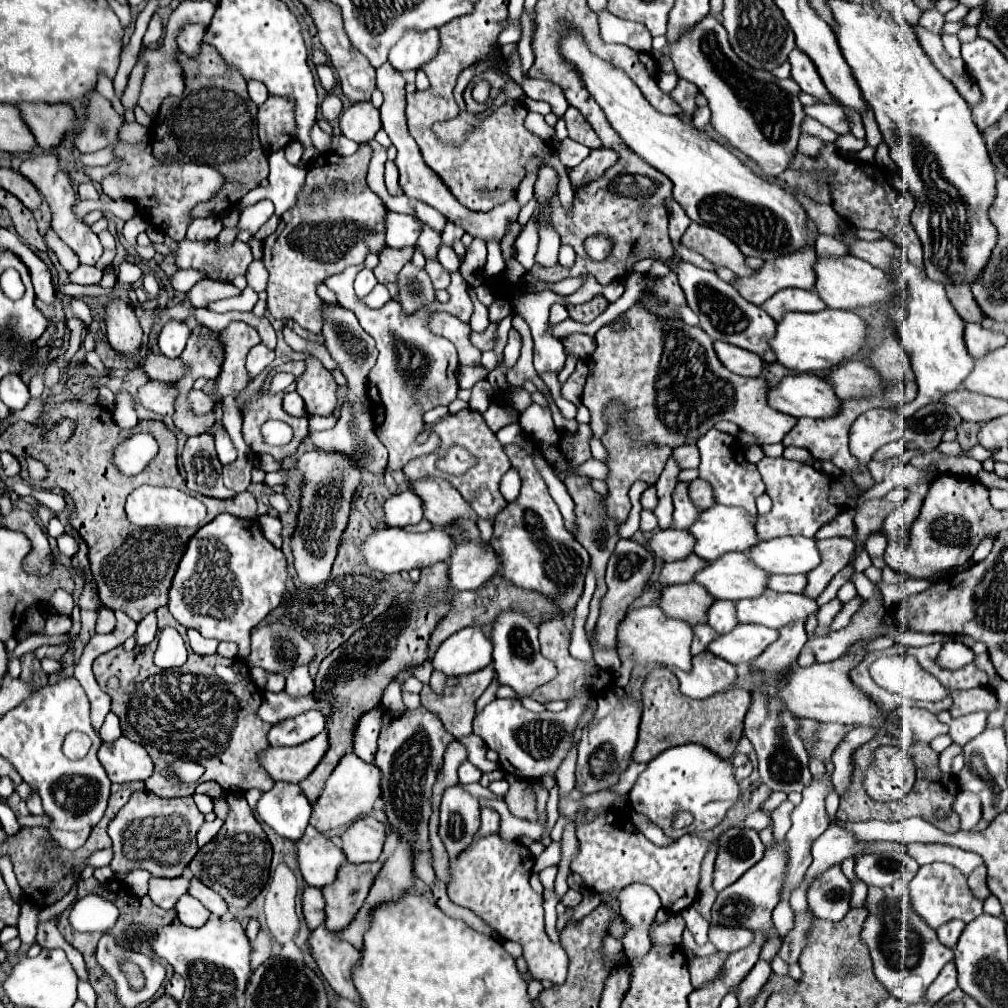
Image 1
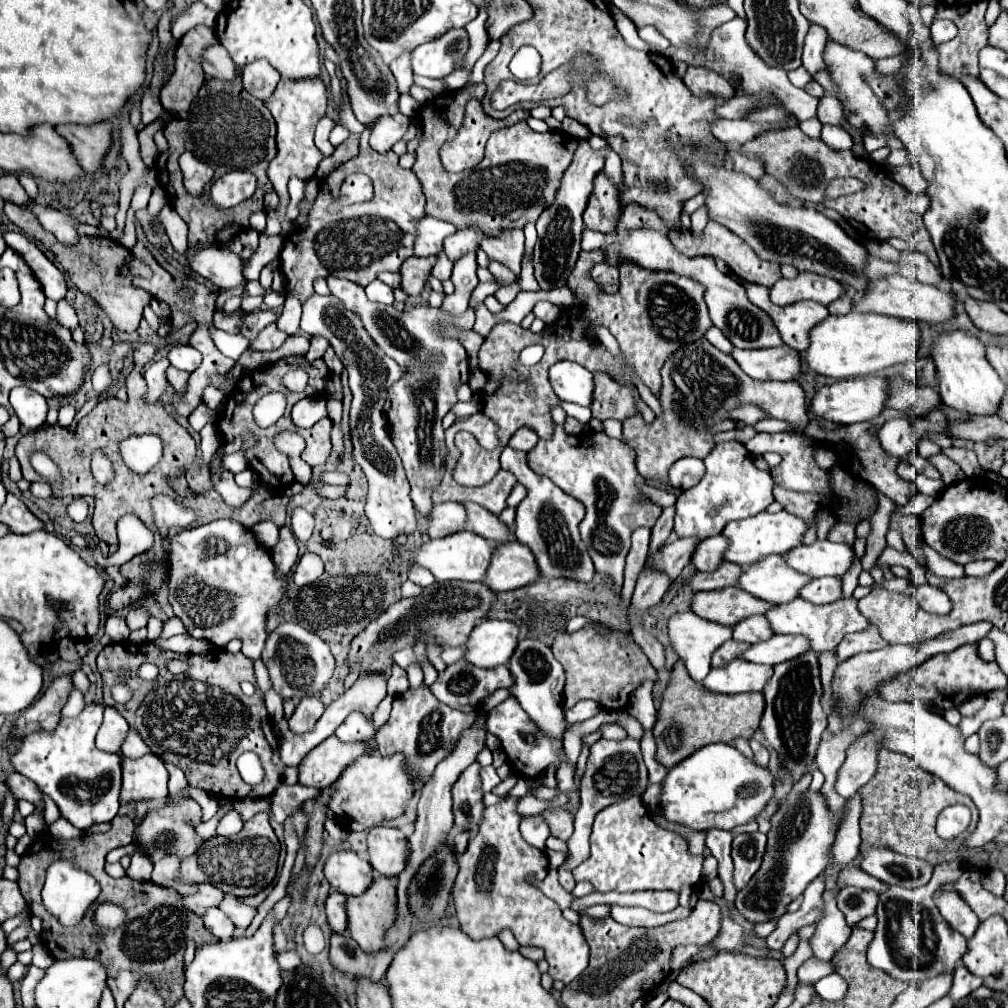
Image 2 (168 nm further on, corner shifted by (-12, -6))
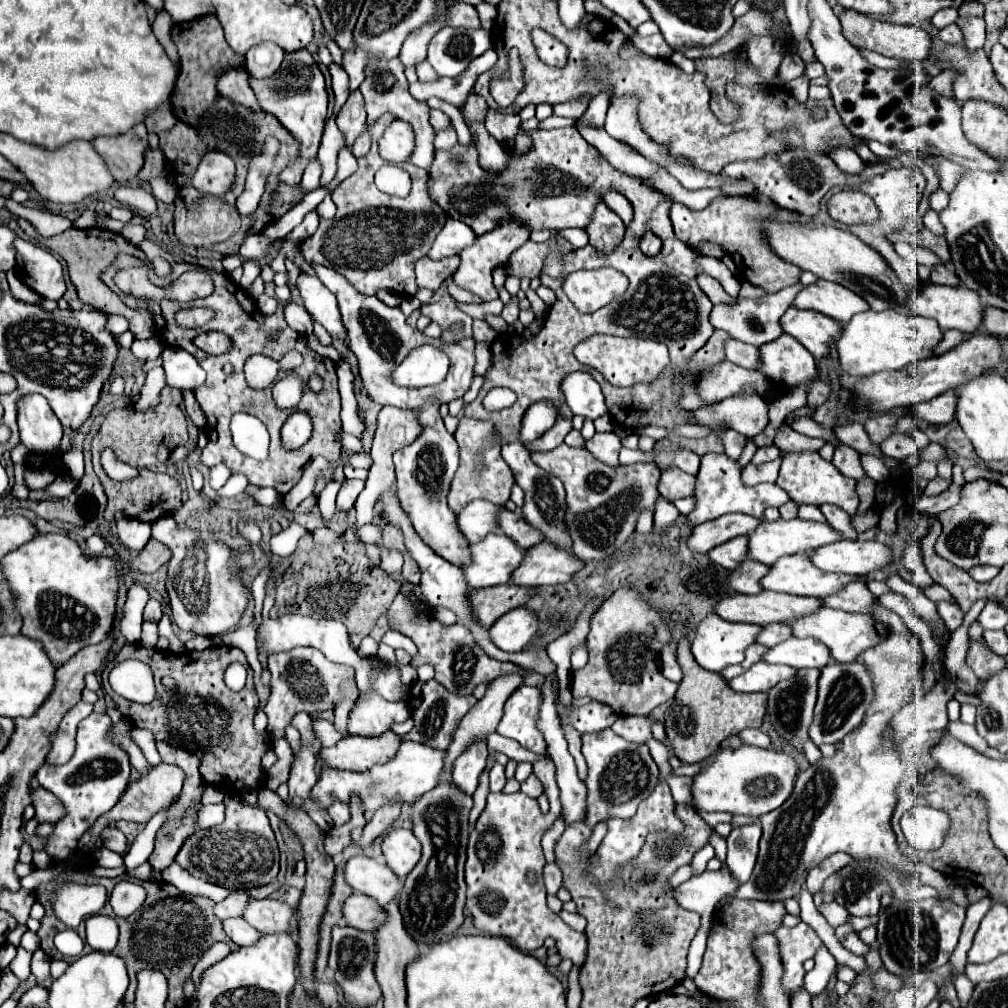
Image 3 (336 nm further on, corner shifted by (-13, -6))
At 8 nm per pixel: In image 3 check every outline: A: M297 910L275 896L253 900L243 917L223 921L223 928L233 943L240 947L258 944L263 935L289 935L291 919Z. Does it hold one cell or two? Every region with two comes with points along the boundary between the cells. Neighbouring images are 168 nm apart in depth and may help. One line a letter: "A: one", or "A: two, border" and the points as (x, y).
A: two, border (242, 917), (253, 926), (264, 934)

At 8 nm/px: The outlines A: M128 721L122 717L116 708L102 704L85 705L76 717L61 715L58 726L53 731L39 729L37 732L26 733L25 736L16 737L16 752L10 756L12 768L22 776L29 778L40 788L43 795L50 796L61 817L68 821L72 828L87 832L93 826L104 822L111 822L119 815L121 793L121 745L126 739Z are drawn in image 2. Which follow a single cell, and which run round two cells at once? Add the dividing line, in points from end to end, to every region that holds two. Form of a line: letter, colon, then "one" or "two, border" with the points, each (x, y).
A: two, border (105, 706), (103, 708), (102, 721), (94, 738), (94, 744), (100, 749), (119, 753)

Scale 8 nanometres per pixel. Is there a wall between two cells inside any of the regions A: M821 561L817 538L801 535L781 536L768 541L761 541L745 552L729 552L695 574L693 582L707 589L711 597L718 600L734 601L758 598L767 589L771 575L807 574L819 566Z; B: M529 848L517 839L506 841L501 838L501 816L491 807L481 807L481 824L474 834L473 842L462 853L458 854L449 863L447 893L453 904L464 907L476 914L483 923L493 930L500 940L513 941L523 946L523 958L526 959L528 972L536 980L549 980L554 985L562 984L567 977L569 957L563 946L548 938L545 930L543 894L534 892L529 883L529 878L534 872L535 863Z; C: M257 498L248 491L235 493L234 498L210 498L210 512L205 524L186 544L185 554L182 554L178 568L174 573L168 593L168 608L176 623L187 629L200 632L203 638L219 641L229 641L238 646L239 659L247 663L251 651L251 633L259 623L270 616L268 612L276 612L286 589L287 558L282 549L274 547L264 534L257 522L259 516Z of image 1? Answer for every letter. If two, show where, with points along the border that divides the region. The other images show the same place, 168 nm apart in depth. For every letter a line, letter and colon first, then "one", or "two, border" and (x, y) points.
A: two, border (747, 553), (756, 565), (771, 574)
B: one
C: two, border (256, 520), (237, 517), (229, 512), (221, 512), (205, 523)

